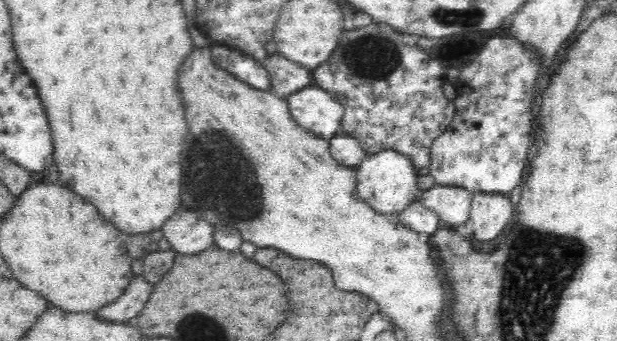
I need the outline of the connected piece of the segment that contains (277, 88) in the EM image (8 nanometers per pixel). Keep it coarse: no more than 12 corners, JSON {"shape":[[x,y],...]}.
{"shape":[[278,52],[263,61],[270,91],[287,100],[312,72]]}

